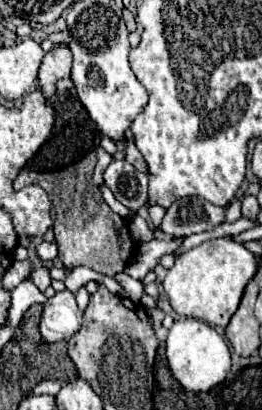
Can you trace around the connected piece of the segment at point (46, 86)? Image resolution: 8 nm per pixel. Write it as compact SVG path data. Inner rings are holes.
M55 45L49 53L45 53L41 69L39 69L39 83L45 99L49 101L55 95L55 83L71 73L71 49L67 45Z

